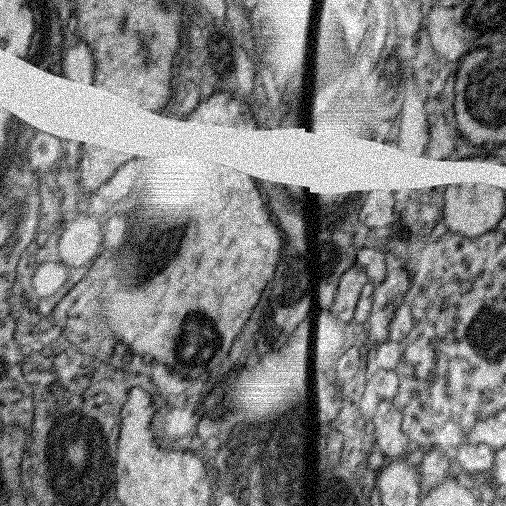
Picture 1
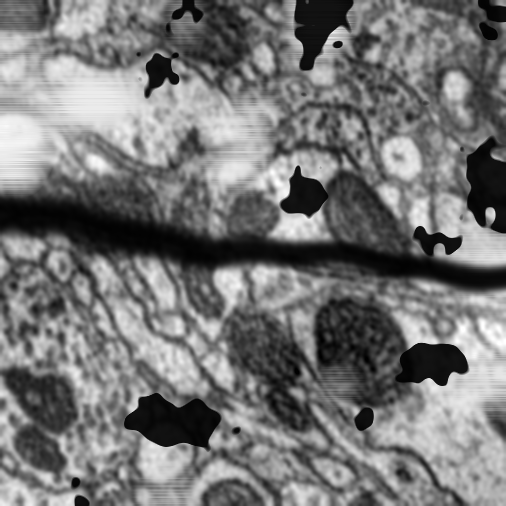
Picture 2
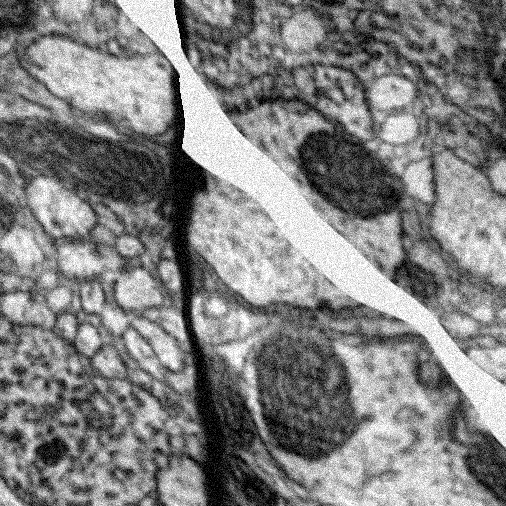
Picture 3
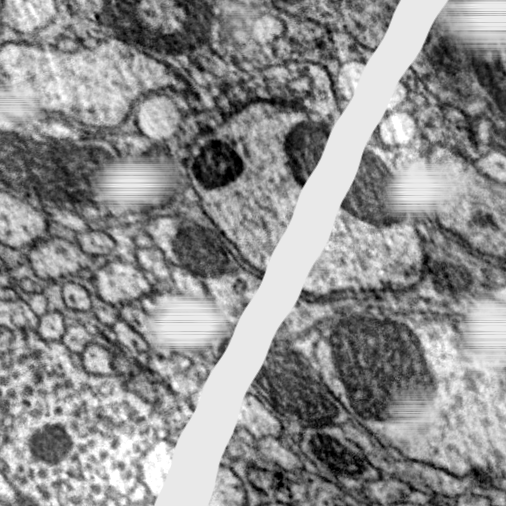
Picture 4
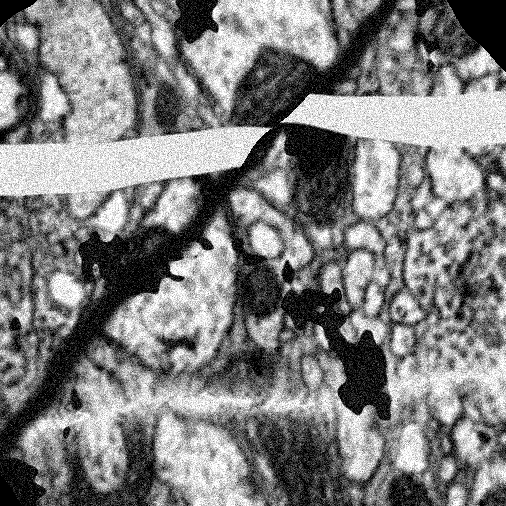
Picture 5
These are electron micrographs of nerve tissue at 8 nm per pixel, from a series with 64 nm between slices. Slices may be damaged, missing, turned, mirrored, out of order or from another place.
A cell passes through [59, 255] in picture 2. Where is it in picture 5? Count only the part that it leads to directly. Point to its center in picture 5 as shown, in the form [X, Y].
[407, 370]

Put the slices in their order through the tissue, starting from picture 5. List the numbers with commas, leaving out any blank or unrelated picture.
5, 3, 4, 1, 2

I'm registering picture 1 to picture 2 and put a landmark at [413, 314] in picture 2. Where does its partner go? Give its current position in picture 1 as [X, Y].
[273, 66]

